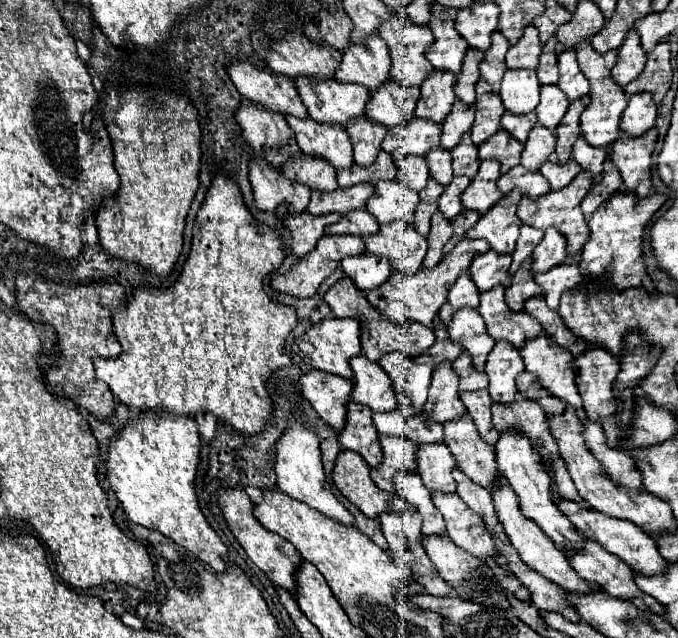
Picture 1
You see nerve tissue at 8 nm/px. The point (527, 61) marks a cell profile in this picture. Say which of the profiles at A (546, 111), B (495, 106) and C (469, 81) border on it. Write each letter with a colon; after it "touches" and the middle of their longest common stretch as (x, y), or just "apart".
A: apart
B: apart
C: apart

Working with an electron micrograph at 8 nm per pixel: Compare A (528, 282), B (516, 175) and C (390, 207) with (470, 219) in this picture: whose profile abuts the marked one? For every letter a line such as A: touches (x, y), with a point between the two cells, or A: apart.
A: apart
B: apart
C: apart

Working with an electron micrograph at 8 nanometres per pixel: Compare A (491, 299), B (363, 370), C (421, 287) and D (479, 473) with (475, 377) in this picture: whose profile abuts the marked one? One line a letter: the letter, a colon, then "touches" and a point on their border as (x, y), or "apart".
A: apart
B: apart
C: apart
D: apart

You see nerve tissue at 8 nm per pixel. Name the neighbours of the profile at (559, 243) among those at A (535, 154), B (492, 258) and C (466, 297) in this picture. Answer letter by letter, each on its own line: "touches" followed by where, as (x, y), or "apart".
A: apart
B: apart
C: apart

